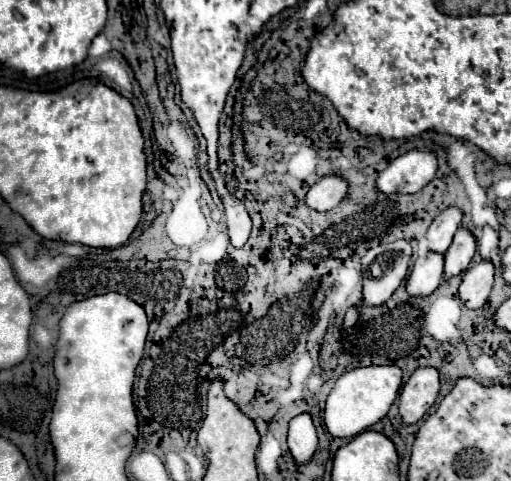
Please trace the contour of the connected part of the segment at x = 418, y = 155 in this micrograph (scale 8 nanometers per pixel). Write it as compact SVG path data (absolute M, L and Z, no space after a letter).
M423 148L423 150L409 150L397 156L377 178L379 190L385 194L389 192L415 192L429 184L437 172L437 154Z

